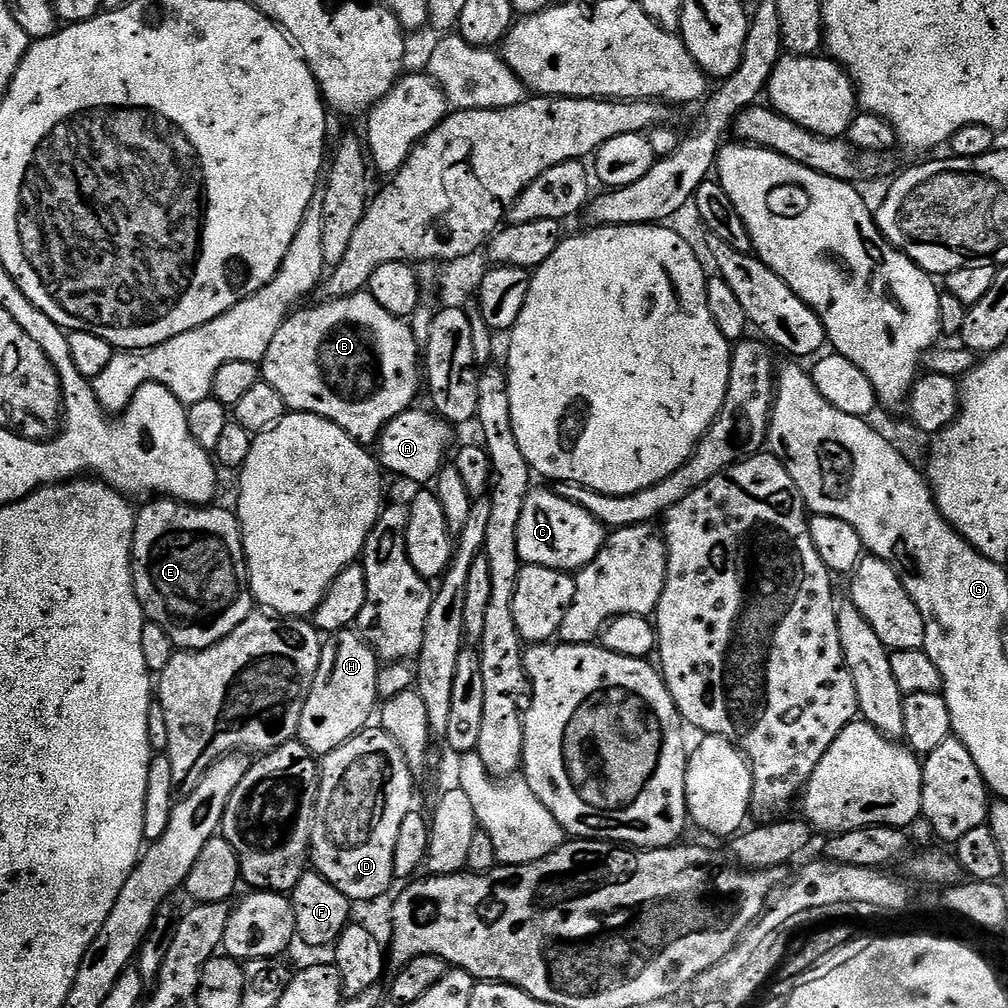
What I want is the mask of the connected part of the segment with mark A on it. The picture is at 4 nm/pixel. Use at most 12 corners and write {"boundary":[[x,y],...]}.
{"boundary":[[420,406],[378,441],[393,477],[424,486],[445,467],[453,425]]}

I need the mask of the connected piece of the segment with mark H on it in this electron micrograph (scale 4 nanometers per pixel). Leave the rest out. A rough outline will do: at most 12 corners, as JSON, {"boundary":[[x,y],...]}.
{"boundary":[[331,633],[298,738],[317,758],[369,727],[382,661]]}

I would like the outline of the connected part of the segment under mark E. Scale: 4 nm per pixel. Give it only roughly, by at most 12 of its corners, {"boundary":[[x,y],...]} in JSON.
{"boundary":[[235,511],[136,512],[132,584],[177,649],[254,612]]}

